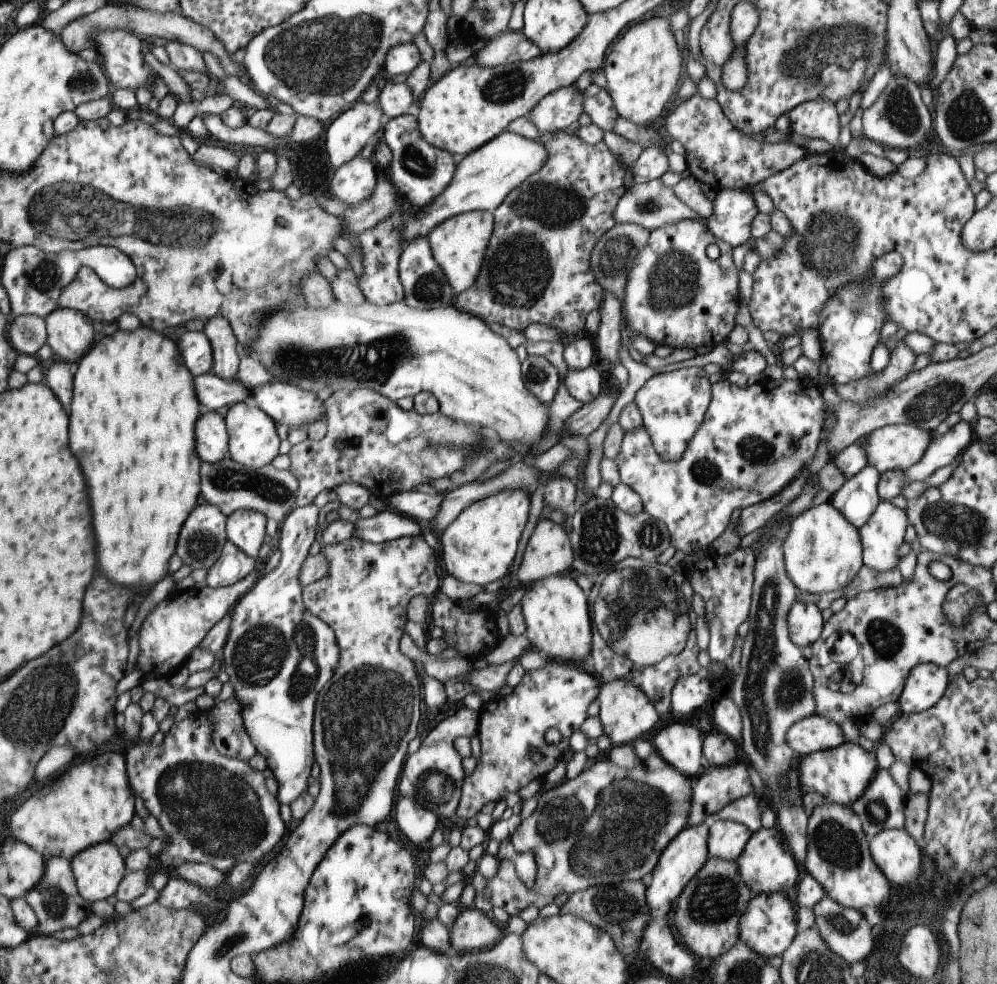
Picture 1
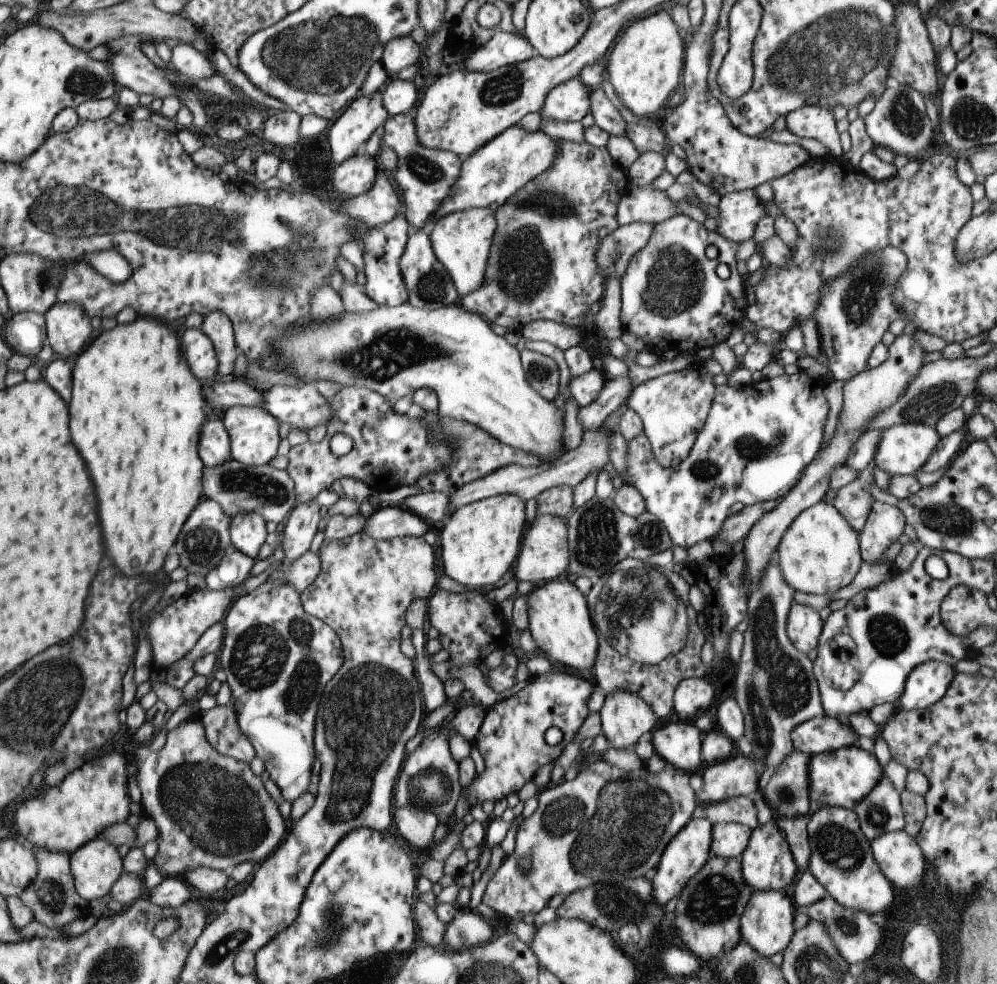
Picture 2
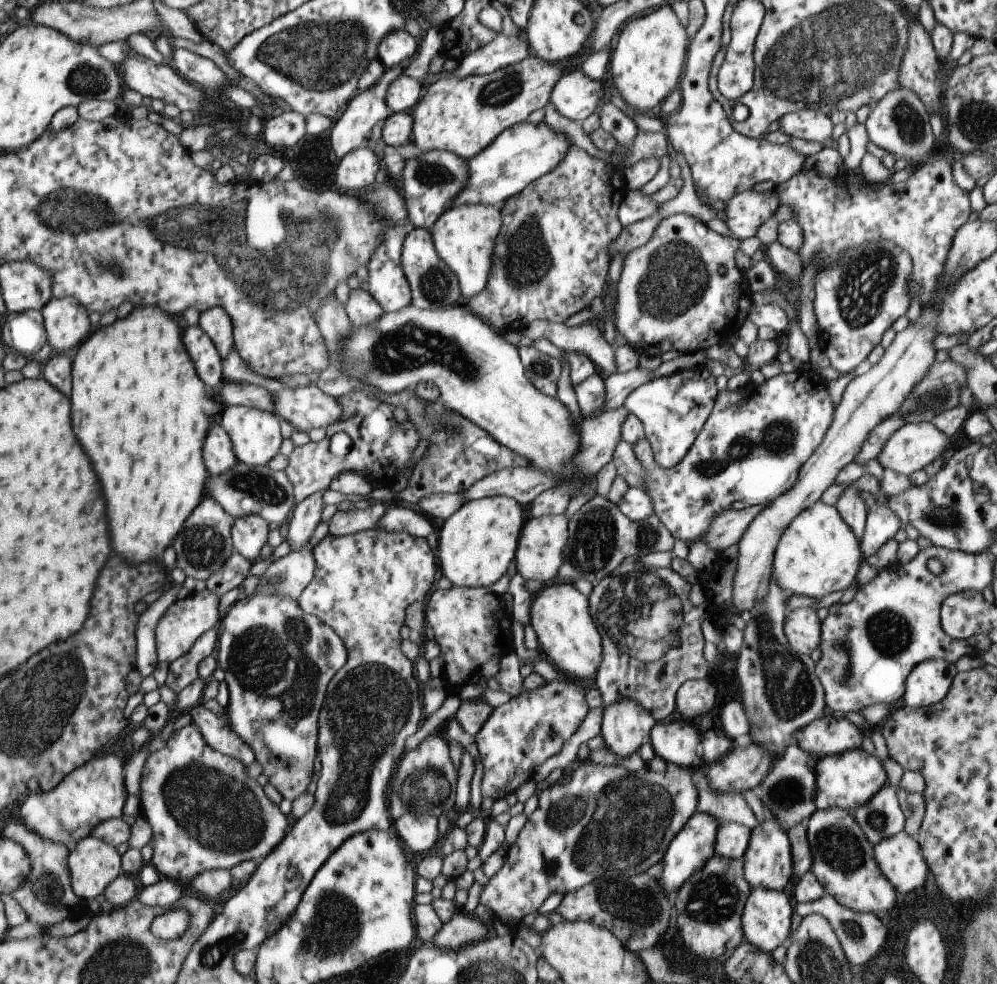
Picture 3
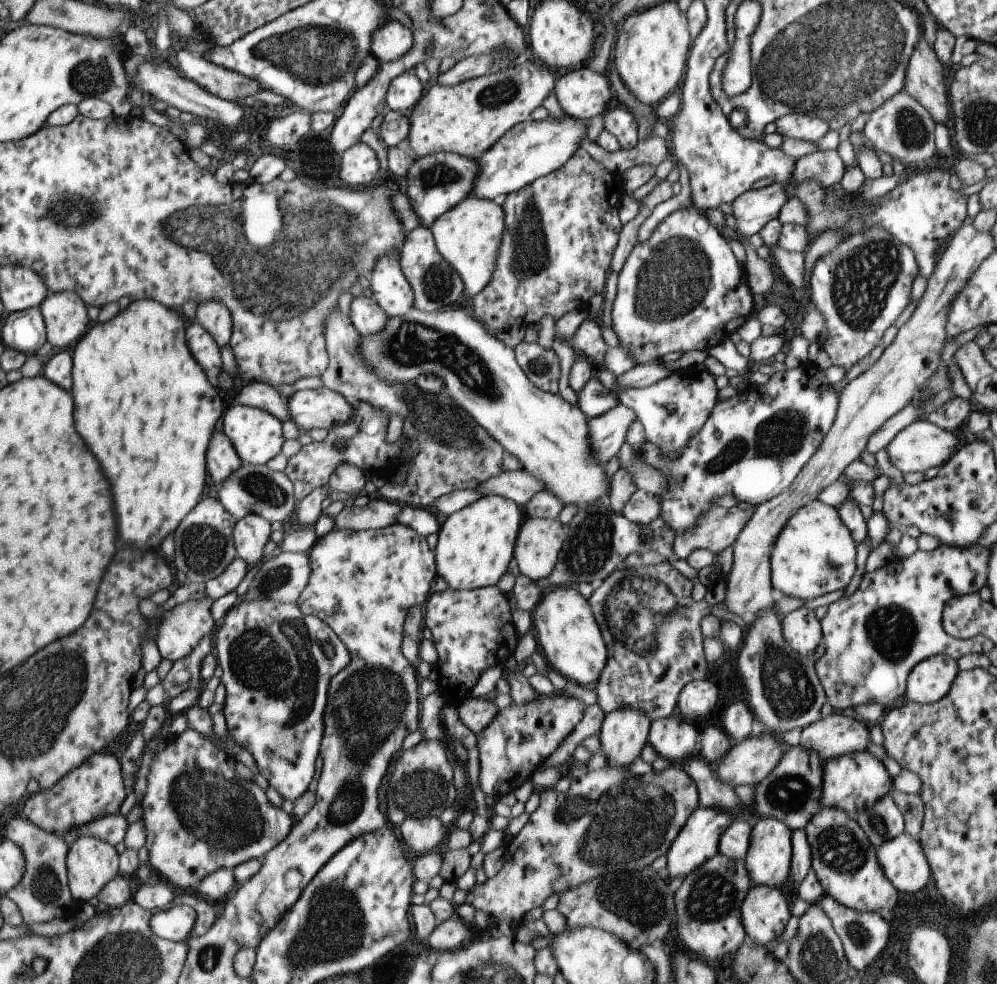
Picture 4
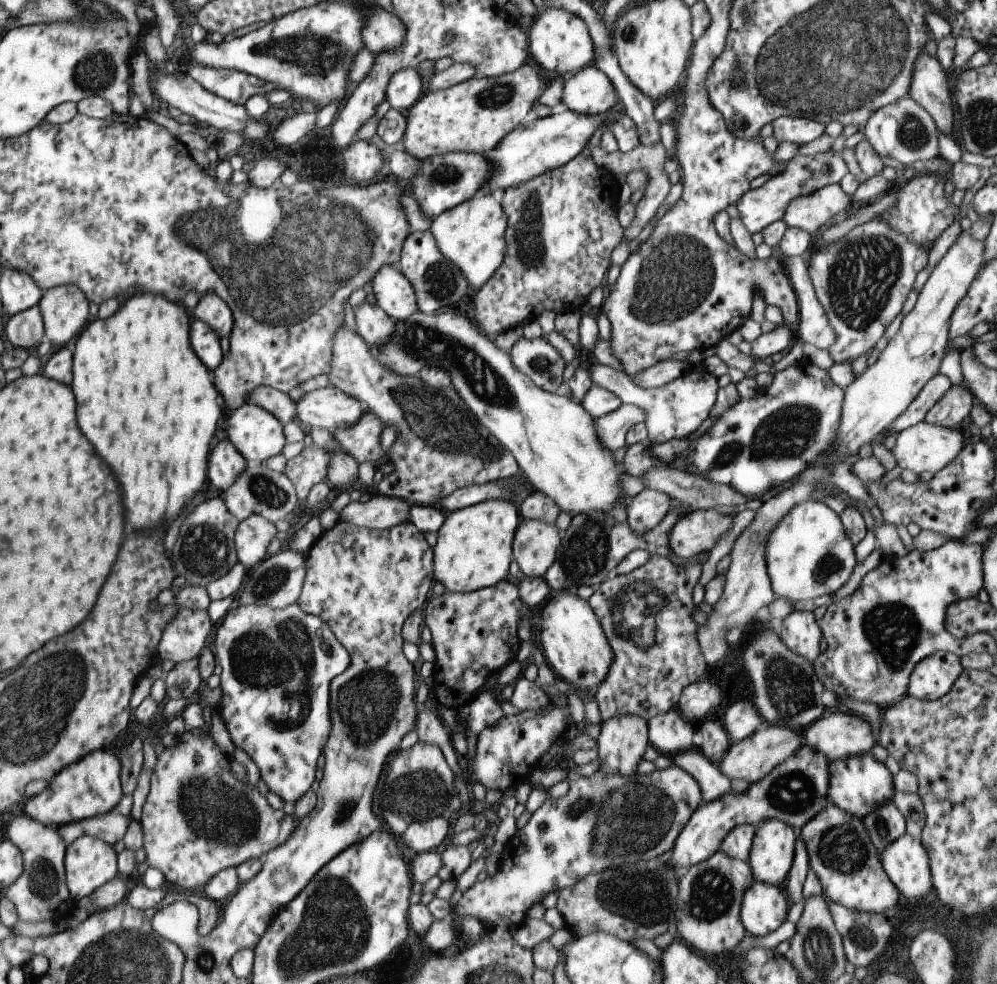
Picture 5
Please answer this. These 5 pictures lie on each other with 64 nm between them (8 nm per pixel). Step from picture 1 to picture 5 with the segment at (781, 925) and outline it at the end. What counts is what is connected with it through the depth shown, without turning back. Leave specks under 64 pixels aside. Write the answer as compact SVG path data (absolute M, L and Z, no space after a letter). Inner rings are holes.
M755 881L744 893L741 921L747 932L765 936L787 920L788 902L777 886Z

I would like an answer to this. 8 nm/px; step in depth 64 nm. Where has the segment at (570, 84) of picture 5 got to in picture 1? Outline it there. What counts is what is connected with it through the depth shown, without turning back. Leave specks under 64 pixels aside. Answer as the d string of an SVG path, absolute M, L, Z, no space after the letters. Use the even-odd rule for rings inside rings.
M568 85L545 96L526 116L536 124L540 134L554 134L577 123L585 109L583 98L582 91Z

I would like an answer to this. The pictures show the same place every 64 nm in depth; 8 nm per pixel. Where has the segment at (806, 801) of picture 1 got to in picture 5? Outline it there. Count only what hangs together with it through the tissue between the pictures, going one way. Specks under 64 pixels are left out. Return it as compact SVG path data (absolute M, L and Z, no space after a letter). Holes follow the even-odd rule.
M870 752L848 759L831 761L829 773L828 804L839 806L847 813L861 819L883 804L892 801L896 792L893 775L886 765L874 758Z

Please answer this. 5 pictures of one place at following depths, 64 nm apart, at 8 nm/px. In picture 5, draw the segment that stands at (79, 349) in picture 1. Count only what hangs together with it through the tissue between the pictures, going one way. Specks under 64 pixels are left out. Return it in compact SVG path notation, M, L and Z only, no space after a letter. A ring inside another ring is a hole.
M70 283L43 291L38 306L45 326L45 338L58 346L74 340L90 318L86 295Z

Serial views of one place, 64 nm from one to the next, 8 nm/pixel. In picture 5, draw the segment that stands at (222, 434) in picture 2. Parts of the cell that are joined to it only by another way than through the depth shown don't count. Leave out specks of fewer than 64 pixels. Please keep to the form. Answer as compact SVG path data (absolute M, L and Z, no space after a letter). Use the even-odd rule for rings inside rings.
M228 438L218 440L214 450L210 452L207 478L216 490L224 492L245 472L247 466L247 460L236 450Z

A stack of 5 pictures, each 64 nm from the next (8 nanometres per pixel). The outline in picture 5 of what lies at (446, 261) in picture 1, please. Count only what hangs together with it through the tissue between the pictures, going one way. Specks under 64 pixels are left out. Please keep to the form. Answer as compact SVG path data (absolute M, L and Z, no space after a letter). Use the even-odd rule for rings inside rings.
M480 190L470 200L433 218L431 224L430 230L437 247L462 271L469 282L471 294L488 282L506 254L505 232L508 223L499 198L500 195L496 193Z

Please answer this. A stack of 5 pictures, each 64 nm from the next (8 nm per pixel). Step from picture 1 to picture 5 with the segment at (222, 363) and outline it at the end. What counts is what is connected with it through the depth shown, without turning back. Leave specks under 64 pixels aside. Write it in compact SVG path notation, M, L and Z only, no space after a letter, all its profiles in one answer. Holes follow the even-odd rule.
M216 293L201 295L200 302L194 308L196 318L204 320L222 339L229 336L233 327L233 310Z

